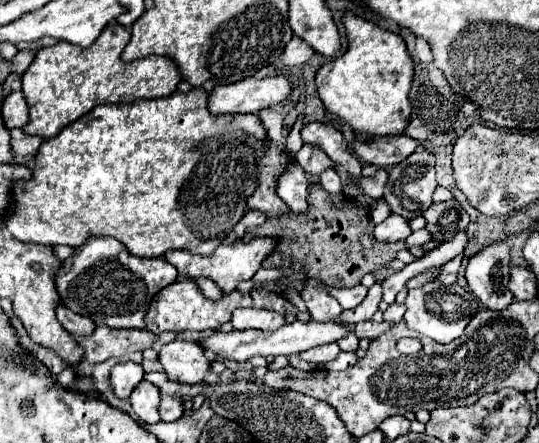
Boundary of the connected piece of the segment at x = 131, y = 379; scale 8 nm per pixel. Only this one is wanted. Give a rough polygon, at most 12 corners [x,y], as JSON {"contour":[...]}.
{"contour":[[134,362],[112,368],[110,384],[118,398],[128,398],[144,378]]}

